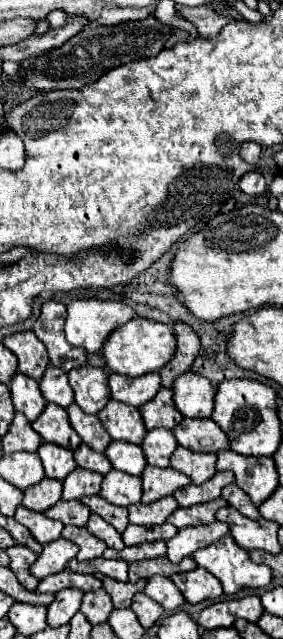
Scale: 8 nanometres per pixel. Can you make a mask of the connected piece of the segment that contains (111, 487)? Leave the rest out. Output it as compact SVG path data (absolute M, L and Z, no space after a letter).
M111 470L103 478L101 496L115 506L129 506L141 502L141 476L131 476L119 470Z

